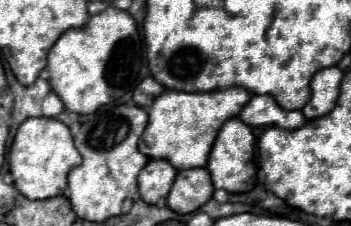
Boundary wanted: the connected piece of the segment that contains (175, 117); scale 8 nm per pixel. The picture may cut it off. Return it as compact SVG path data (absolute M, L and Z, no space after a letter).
M226 88L214 92L178 92L164 90L148 110L148 126L140 138L138 150L148 158L168 160L176 170L206 166L210 146L220 126L238 116L238 110L250 100L250 92L242 88Z

